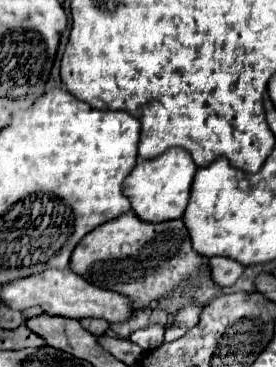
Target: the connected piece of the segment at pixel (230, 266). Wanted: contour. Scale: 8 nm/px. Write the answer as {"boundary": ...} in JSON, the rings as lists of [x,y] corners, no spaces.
{"boundary":[[[212,258],[208,264],[212,268],[212,278],[220,286],[232,286],[244,272],[244,266],[232,258]]]}

